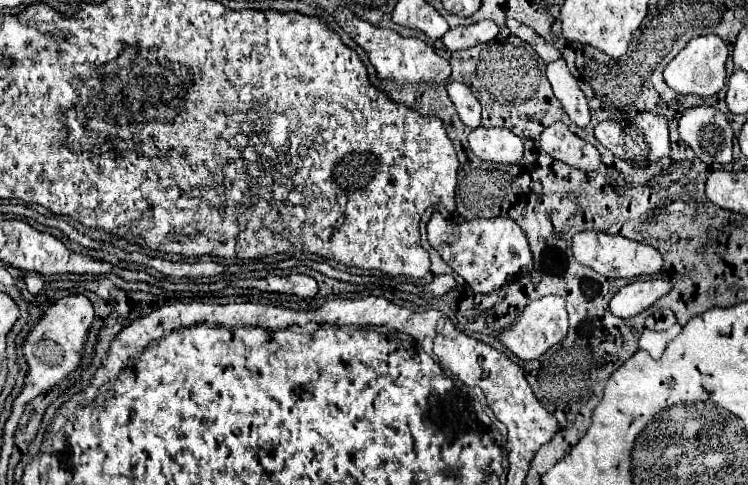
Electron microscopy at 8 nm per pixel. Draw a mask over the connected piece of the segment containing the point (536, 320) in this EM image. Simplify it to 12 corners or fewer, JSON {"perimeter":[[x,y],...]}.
{"perimeter":[[565,299],[525,305],[497,339],[533,361],[567,335]]}

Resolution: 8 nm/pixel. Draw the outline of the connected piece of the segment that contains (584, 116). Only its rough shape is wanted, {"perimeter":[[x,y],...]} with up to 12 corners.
{"perimeter":[[565,59],[547,65],[553,95],[577,127],[589,125],[589,105]]}

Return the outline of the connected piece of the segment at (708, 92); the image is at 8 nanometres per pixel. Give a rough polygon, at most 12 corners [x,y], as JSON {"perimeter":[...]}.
{"perimeter":[[691,39],[665,67],[679,95],[711,97],[725,85],[727,45]]}

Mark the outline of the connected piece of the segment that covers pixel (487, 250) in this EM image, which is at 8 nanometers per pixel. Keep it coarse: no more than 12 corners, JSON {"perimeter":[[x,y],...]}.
{"perimeter":[[513,219],[427,223],[429,245],[475,293],[533,269]]}

